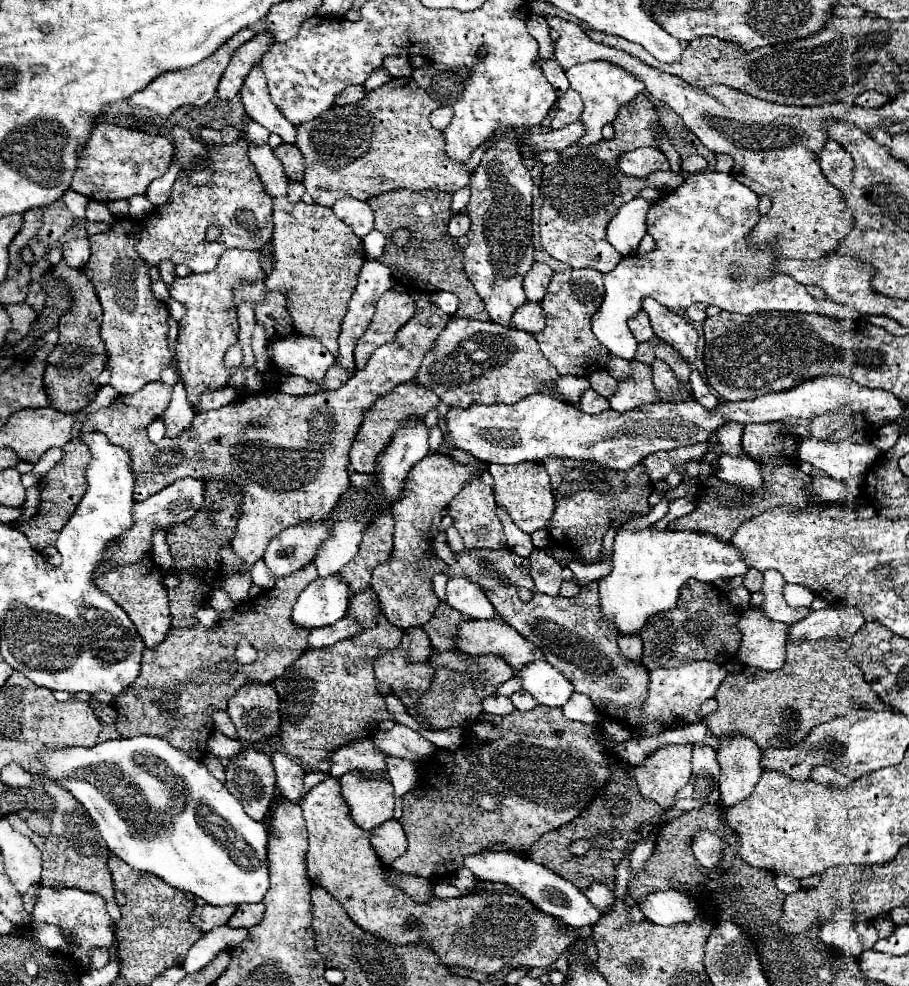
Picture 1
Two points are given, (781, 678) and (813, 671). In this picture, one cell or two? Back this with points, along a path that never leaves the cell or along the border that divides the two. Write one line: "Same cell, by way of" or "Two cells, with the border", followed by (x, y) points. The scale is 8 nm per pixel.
Same cell, by way of (789, 681)

